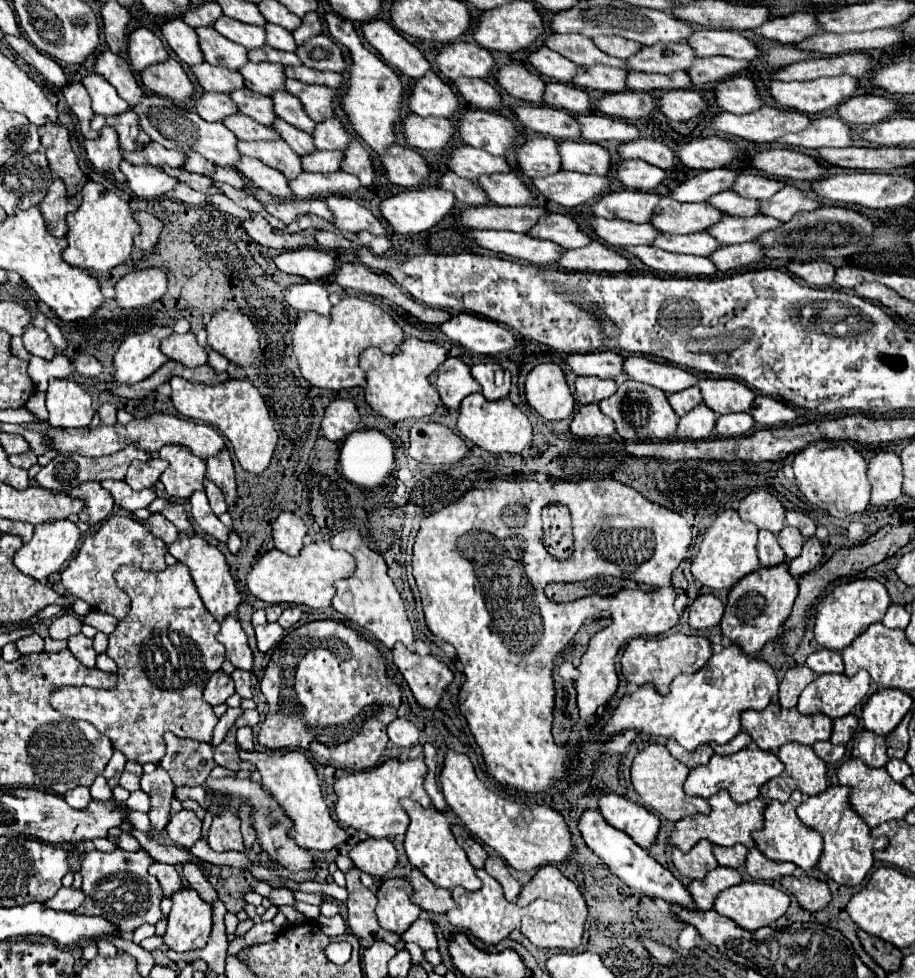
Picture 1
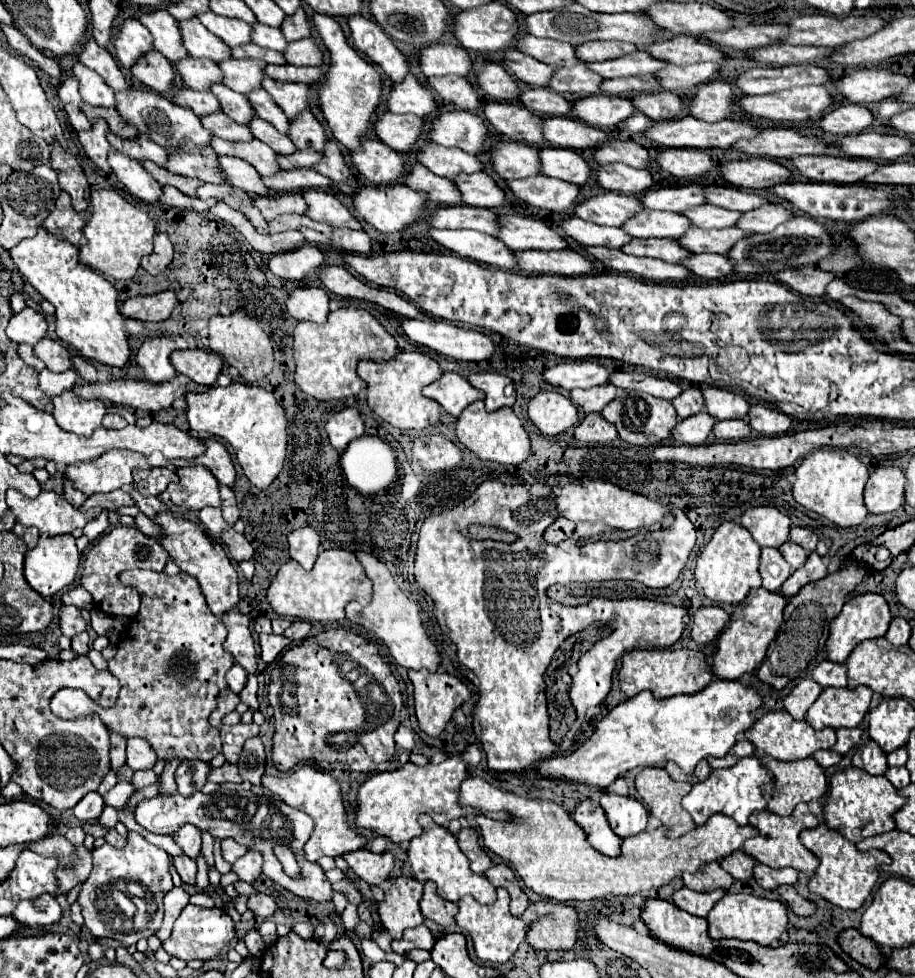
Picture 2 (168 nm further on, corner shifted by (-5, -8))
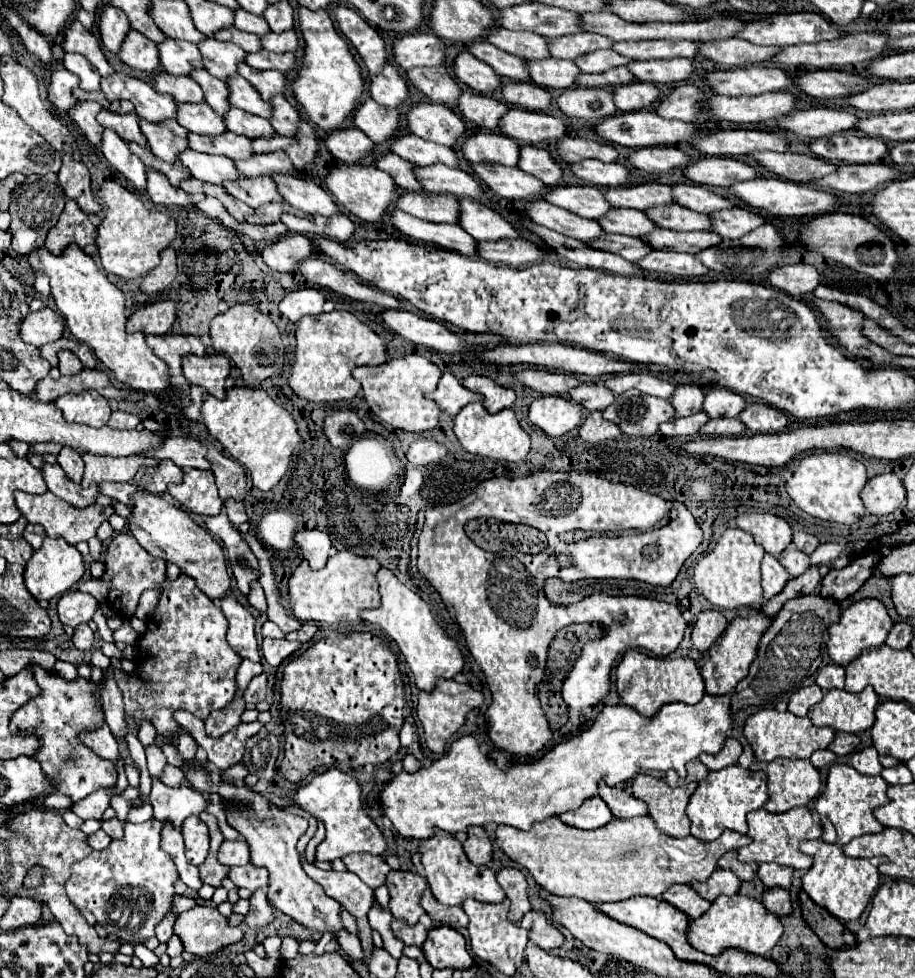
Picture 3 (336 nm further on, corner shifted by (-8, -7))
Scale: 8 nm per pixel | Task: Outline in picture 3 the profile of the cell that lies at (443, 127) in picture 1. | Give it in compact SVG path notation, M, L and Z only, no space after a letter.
M373 99L361 103L361 107L353 113L353 123L359 127L371 141L385 143L393 135L397 135L399 127L399 111L391 107L383 107Z

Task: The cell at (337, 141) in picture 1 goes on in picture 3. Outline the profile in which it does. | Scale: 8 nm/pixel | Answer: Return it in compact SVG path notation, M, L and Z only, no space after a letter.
M275 95L275 97L271 97L271 111L273 111L273 115L269 119L271 127L277 133L293 137L297 125L303 121L301 115L297 113L297 109L283 95Z

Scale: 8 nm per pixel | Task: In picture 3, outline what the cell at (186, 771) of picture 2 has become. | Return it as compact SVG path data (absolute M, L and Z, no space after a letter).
M165 765L163 775L161 775L159 779L161 779L165 785L169 785L169 787L179 787L179 785L185 781L181 769L177 769L177 767L173 767L173 765Z

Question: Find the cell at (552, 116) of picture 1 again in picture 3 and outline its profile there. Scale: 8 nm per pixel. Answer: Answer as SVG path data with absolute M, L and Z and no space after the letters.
M463 89L457 99L457 109L465 119L477 123L479 127L487 131L499 131L497 121L503 117L503 113L507 113L509 105L481 93L471 93L471 89Z

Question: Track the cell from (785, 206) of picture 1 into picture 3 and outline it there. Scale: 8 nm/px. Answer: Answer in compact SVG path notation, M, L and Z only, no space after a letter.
M739 207L715 211L709 215L709 219L711 219L709 231L717 233L721 239L739 239L745 233L759 227L761 223L765 223L763 217L759 217L751 209L739 209Z

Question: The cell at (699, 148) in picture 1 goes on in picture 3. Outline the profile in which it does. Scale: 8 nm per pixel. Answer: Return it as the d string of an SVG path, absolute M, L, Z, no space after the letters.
M643 147L631 151L625 161L647 173L667 173L675 167L685 169L689 165L689 157L675 147Z

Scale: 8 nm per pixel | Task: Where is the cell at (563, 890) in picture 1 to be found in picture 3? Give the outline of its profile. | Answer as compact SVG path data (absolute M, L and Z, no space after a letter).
M529 911L521 921L521 927L525 927L529 931L529 939L535 941L541 949L551 951L561 947L563 943L563 935L561 931L541 913L541 911Z

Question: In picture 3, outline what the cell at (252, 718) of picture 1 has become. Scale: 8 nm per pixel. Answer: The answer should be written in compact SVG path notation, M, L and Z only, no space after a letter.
M177 711L175 721L179 727L191 729L191 735L199 743L199 747L203 747L207 751L207 761L215 763L221 771L237 765L245 753L245 741L263 729L263 723L259 723L259 721L241 723L235 729L231 729L229 733L213 739L213 737L205 735L203 721L195 719L193 715L189 715L185 711Z

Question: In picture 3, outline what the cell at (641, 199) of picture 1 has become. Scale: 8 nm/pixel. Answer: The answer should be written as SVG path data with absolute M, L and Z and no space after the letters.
M557 185L551 187L543 195L543 199L585 219L599 219L611 207L607 205L603 193L591 185L575 185L575 187Z

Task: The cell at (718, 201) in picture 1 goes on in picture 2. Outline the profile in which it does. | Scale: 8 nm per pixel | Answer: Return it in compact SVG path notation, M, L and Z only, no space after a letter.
M706 204L706 206L698 206L694 210L684 212L684 216L688 216L688 220L698 228L730 228L744 214L736 212L736 210L724 210L720 206Z

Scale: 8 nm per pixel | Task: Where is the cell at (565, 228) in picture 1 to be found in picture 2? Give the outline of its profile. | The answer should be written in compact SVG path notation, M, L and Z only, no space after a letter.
M500 214L502 230L498 234L500 240L506 242L510 250L566 250L566 238L558 236L554 228L540 220L524 218L524 216L504 216Z

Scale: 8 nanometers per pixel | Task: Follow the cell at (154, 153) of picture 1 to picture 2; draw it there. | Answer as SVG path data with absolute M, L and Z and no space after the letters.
M110 132L108 134L108 140L112 140L112 148L114 150L120 150L122 154L126 154L128 158L132 160L138 160L138 162L156 162L158 166L166 166L168 162L168 154L162 146L156 146L154 142L148 142L148 138L142 138L138 136L136 140L122 140L122 142L116 142L116 136Z

